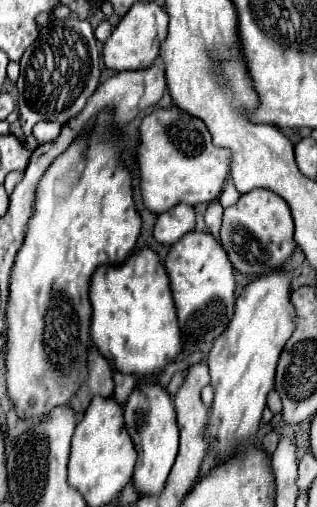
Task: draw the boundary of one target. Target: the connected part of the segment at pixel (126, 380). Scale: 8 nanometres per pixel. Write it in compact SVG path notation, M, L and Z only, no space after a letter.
M113 372L113 382L115 382L115 390L113 390L113 398L119 402L119 404L125 404L127 396L131 394L131 390L135 388L137 384L137 376L131 376L131 374L121 374L121 372Z

